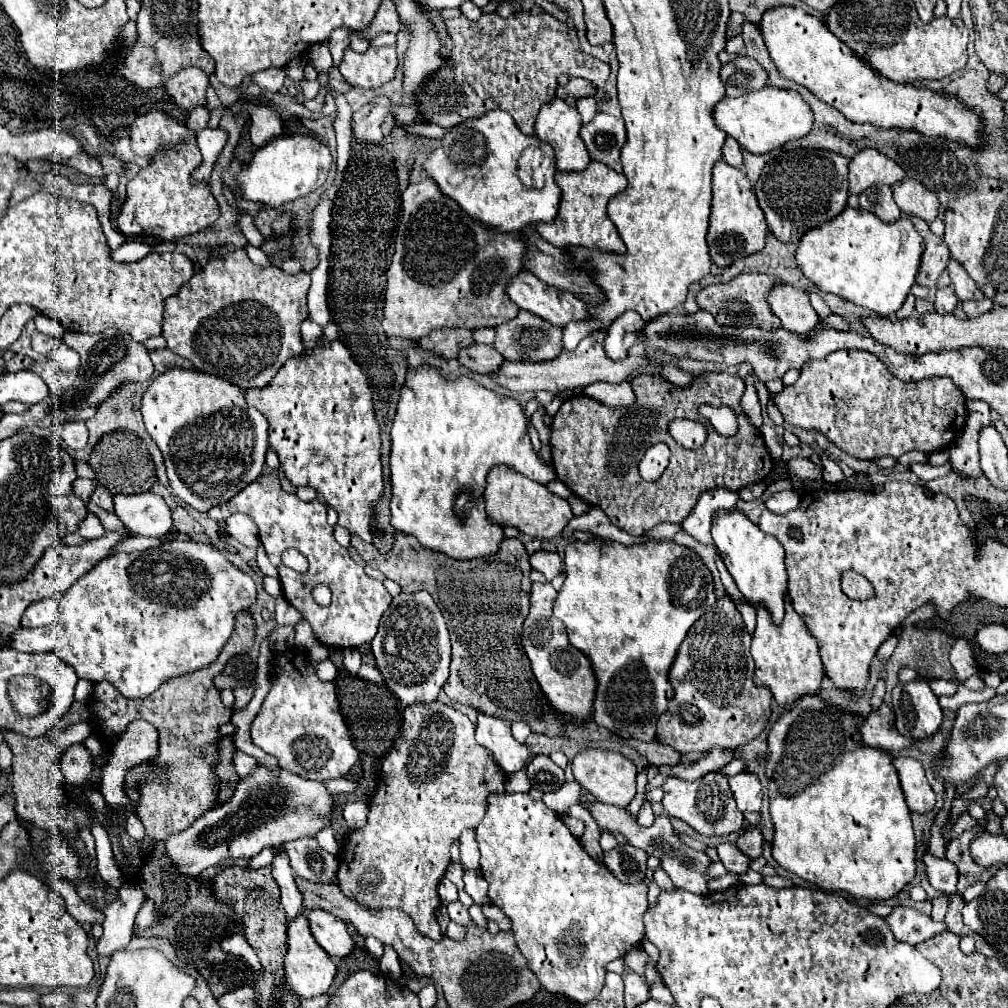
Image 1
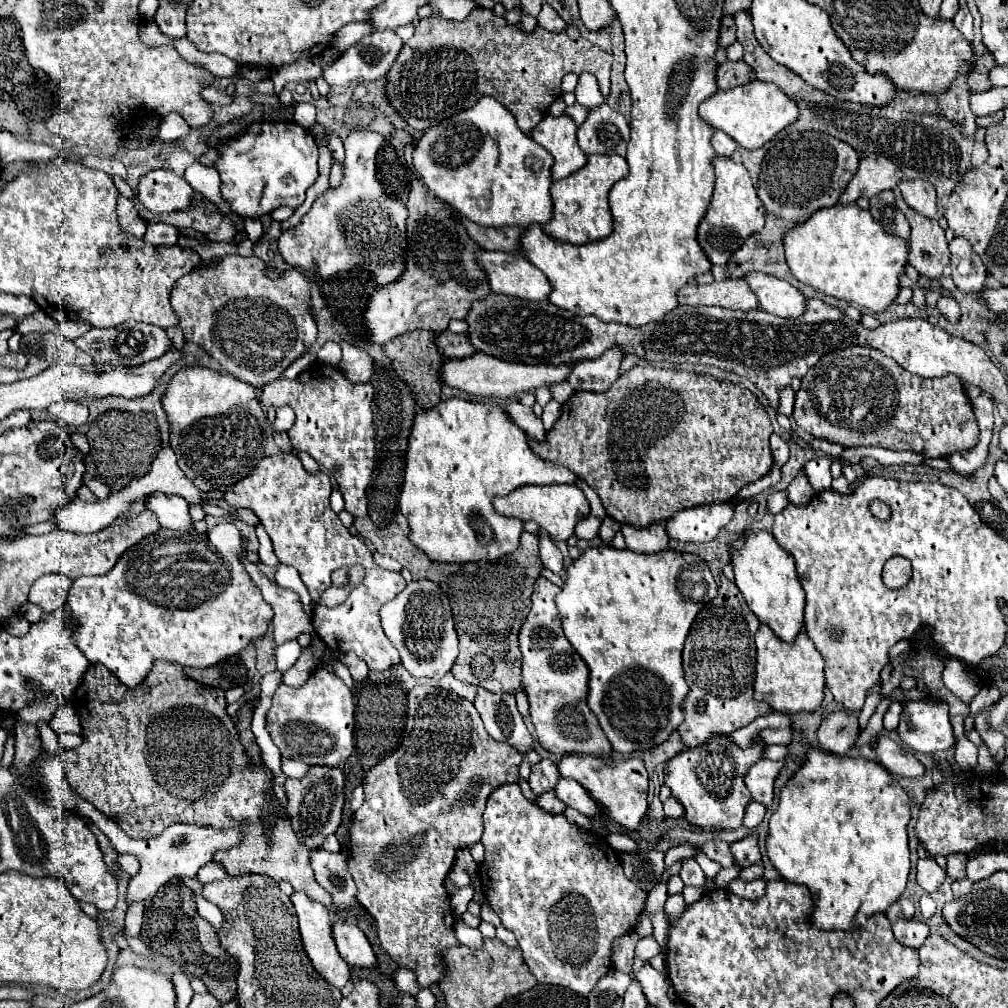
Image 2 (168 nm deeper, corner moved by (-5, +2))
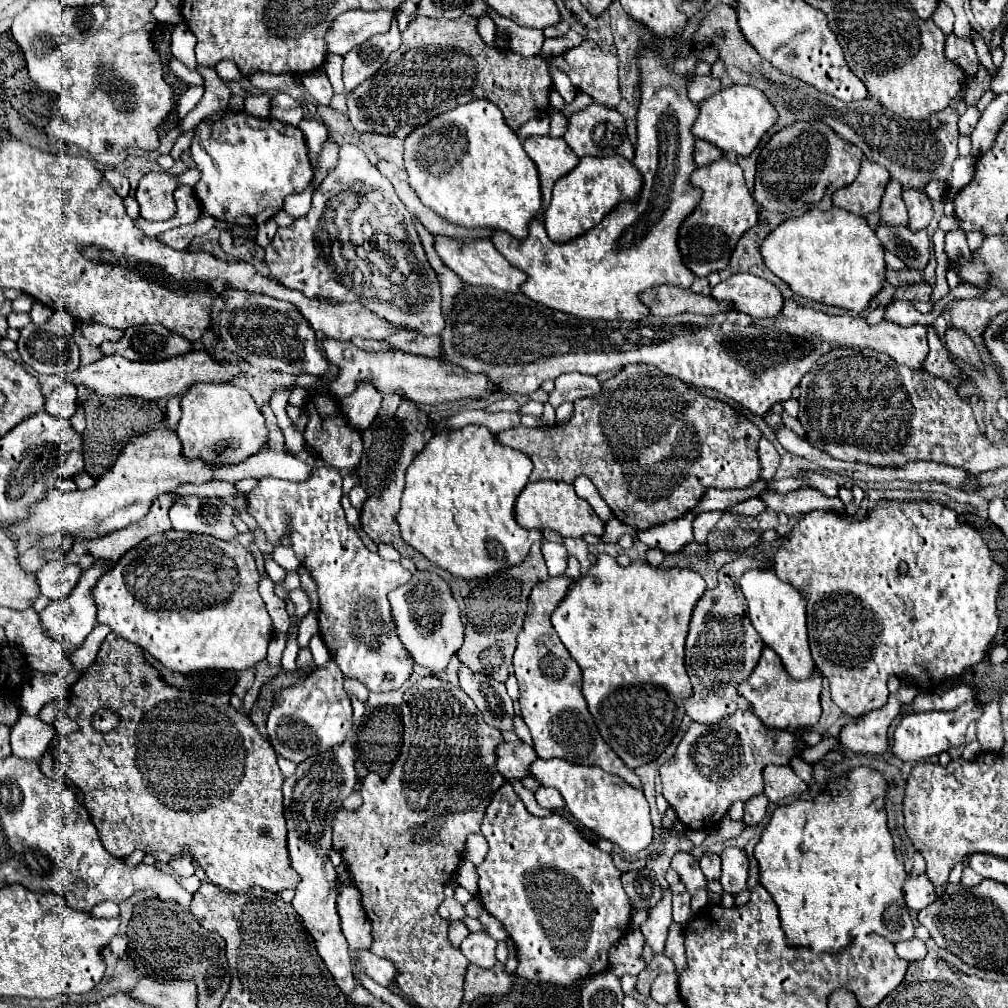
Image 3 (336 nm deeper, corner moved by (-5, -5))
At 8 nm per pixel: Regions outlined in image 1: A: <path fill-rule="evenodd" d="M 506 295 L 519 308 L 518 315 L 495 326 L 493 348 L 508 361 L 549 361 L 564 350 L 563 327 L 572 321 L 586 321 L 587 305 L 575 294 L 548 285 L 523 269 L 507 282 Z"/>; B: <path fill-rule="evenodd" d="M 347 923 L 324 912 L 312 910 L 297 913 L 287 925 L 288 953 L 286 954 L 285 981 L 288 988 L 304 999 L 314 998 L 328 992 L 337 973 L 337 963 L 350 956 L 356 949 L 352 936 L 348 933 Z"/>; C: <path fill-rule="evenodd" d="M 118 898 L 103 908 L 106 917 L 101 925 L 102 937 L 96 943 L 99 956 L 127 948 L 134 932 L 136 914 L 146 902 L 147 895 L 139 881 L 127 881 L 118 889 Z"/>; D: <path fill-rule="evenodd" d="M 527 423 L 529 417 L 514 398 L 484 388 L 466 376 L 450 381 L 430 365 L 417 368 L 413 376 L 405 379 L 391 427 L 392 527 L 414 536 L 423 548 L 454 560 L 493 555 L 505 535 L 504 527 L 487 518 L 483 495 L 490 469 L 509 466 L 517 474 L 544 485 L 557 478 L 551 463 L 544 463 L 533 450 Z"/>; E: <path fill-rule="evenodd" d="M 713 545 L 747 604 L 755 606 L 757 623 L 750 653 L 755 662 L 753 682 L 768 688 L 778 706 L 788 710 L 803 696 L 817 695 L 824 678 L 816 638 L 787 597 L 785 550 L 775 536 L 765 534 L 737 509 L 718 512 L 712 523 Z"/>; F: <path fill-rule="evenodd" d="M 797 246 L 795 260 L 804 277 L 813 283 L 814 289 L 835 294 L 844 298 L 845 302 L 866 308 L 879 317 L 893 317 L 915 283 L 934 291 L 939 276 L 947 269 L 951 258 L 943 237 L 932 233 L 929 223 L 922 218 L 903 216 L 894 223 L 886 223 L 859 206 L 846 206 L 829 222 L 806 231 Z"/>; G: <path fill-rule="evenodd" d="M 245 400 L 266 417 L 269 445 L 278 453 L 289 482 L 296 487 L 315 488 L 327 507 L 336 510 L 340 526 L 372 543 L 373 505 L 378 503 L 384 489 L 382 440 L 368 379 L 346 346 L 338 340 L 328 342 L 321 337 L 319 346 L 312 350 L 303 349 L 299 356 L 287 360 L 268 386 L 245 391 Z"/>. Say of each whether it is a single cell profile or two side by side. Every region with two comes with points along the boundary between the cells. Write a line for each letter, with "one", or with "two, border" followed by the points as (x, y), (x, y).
A: two, border (519, 309), (536, 313), (552, 324), (559, 324), (562, 327)
B: two, border (306, 912), (309, 930), (313, 938), (336, 963)
C: one
D: one
E: two, border (786, 596), (784, 614), (779, 624), (771, 619), (761, 605), (755, 607)
F: two, border (909, 217), (913, 227), (922, 239), (920, 264), (917, 267), (915, 282)
G: one

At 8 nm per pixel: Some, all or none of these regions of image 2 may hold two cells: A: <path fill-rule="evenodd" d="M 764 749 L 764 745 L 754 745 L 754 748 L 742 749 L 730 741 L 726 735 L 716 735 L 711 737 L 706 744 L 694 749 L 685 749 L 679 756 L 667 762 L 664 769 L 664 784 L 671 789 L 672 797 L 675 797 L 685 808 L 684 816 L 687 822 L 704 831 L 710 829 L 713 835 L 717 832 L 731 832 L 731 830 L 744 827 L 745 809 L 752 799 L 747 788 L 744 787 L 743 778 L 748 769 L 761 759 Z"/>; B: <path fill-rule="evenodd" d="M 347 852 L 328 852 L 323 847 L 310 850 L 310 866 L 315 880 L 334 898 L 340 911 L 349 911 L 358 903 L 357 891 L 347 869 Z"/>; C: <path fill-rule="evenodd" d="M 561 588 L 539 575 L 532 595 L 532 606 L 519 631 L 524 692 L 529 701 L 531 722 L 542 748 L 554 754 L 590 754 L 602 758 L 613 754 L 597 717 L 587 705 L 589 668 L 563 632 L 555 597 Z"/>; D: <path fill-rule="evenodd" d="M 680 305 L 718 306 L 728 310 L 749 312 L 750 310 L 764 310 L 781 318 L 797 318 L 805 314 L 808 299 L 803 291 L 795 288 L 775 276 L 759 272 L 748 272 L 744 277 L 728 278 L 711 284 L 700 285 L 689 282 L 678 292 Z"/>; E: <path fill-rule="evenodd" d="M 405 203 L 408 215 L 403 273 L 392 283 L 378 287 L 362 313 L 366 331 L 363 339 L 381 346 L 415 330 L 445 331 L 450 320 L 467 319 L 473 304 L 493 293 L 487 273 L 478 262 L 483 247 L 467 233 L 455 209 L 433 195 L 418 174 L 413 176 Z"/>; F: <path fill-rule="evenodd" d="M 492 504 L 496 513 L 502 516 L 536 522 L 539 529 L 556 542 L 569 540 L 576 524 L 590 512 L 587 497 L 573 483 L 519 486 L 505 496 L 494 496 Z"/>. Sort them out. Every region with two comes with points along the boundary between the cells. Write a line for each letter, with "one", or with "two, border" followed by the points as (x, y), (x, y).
A: one
B: one
C: one
D: two, border (744, 277), (743, 279), (758, 300), (760, 308)
E: one
F: one

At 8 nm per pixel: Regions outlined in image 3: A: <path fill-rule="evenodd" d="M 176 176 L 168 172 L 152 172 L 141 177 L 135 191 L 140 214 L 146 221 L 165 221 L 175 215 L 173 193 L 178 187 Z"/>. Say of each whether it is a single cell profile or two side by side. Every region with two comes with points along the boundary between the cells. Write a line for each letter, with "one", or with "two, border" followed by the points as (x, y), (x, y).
A: one

